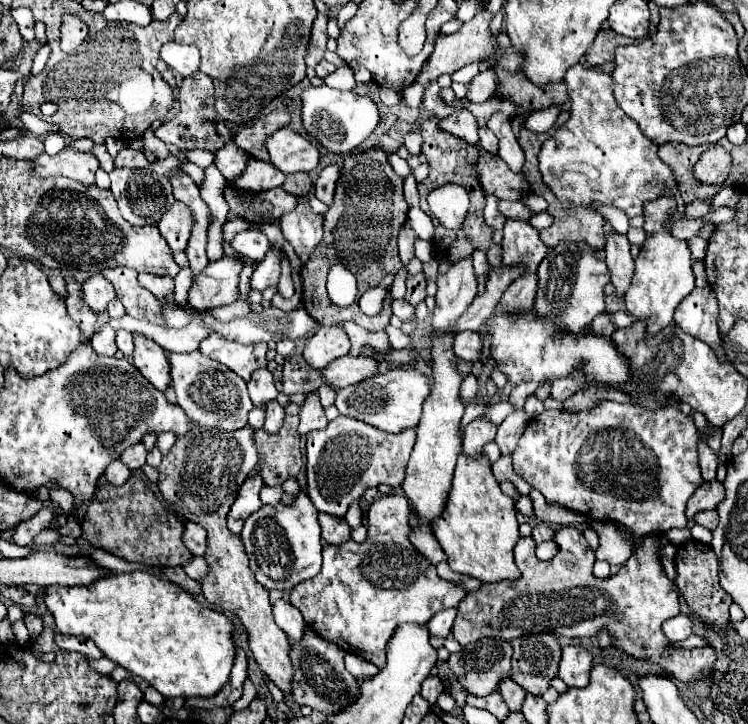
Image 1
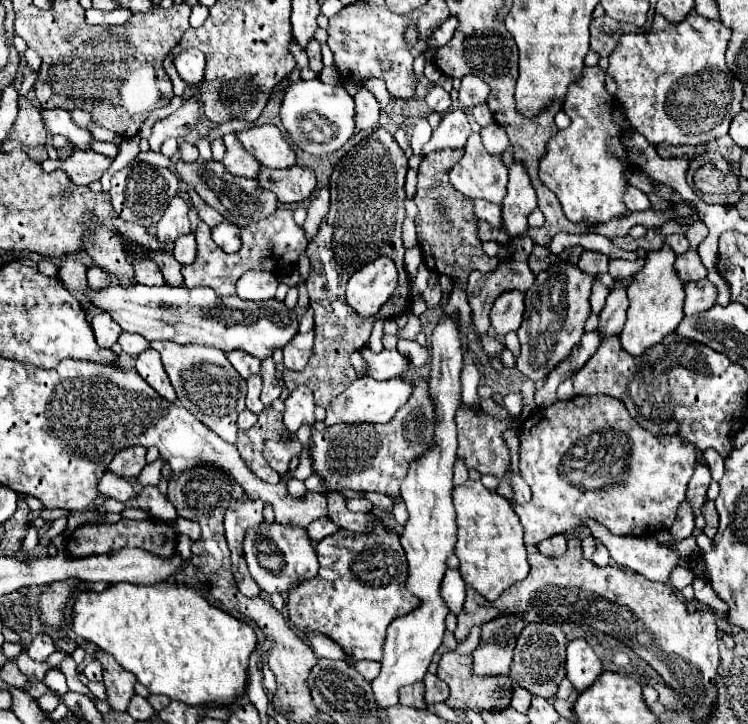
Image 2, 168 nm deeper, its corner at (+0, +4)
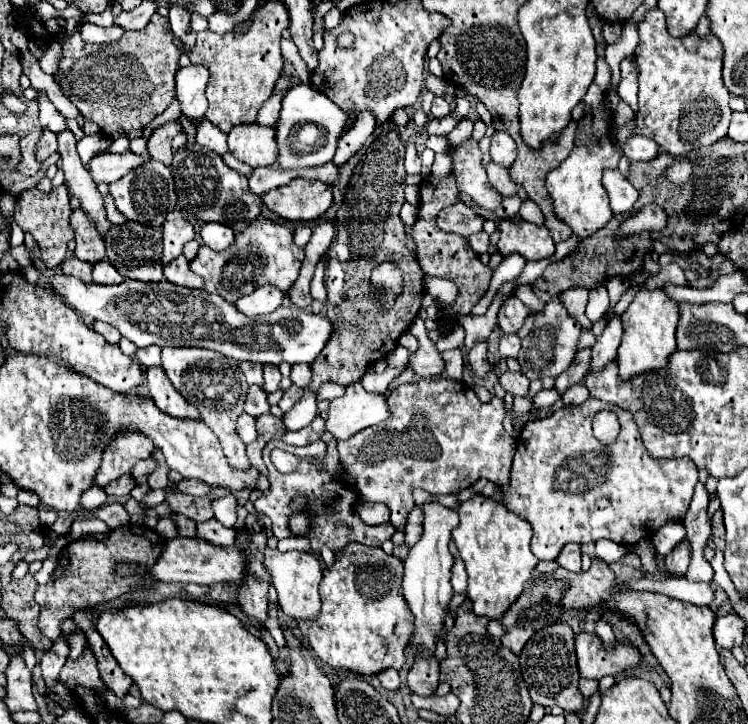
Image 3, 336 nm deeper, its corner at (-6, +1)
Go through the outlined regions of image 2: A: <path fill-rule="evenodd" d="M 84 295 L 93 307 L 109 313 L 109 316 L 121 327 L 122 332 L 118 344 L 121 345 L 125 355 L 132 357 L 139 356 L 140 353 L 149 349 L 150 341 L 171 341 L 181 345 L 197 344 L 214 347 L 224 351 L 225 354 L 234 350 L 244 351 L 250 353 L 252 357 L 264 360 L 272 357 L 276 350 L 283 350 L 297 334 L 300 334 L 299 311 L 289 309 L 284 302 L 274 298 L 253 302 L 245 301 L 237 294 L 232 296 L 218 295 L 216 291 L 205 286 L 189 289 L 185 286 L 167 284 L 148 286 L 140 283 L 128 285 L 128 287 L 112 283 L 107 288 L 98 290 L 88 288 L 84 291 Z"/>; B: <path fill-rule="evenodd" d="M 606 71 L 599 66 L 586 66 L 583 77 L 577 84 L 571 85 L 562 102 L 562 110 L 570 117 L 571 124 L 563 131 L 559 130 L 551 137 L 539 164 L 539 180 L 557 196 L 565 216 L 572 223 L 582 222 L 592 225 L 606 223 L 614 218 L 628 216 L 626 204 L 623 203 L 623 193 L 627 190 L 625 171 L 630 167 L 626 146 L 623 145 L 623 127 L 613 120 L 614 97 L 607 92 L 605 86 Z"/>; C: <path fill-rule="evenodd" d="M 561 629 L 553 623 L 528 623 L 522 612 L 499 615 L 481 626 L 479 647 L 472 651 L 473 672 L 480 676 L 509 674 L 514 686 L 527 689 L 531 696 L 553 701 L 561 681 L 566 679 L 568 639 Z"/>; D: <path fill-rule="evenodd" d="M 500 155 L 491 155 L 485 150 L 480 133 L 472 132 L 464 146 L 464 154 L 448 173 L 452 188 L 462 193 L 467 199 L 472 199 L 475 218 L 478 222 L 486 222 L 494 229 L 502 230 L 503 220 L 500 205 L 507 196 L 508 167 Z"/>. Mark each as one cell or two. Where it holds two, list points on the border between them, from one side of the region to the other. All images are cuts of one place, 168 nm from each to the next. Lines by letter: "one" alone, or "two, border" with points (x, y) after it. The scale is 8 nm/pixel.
A: two, border (122, 332), (138, 333), (149, 341)
B: one
C: two, border (528, 623), (516, 639), (508, 673)
D: two, border (472, 200), (482, 198), (499, 205)

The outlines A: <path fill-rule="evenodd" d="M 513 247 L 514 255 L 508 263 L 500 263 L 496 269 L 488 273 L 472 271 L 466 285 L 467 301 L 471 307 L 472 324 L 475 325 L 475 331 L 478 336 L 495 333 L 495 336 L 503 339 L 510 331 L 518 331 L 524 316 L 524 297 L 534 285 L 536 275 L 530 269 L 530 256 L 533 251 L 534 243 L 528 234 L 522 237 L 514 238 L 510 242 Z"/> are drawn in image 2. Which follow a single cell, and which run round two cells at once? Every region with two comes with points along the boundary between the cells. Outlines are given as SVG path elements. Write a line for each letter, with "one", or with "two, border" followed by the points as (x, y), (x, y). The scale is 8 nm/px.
A: two, border (523, 293), (516, 289), (506, 290), (494, 301), (489, 312), (491, 330)

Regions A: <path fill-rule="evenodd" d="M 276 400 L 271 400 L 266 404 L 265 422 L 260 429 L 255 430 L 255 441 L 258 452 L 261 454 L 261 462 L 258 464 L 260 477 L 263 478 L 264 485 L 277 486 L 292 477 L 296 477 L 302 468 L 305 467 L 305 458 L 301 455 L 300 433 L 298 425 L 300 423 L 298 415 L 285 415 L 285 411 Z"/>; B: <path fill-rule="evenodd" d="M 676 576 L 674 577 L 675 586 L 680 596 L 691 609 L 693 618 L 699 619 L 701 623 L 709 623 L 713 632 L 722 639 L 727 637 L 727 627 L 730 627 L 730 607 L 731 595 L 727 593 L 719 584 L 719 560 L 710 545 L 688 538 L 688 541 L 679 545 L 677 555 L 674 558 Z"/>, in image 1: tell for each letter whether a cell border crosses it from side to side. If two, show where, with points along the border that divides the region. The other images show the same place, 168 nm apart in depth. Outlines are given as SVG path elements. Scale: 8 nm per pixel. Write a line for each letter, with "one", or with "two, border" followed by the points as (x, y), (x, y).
A: two, border (285, 415), (282, 425), (277, 432), (268, 433), (261, 427)
B: one

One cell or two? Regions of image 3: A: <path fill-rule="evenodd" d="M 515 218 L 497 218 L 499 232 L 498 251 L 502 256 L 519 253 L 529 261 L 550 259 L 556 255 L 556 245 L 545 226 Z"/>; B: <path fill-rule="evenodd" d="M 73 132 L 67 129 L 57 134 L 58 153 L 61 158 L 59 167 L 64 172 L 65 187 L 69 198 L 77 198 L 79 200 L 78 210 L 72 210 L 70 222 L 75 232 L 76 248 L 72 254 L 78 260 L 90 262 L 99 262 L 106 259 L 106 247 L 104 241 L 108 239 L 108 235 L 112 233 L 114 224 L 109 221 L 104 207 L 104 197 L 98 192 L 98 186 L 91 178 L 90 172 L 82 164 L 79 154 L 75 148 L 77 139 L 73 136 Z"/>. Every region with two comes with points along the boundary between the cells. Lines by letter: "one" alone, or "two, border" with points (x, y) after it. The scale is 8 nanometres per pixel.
A: one
B: two, border (77, 210), (81, 210), (88, 217), (103, 241)

